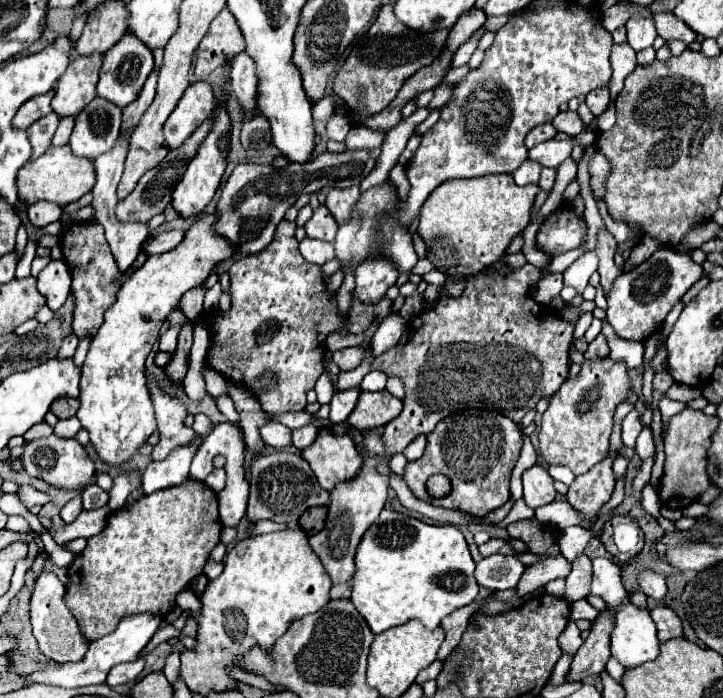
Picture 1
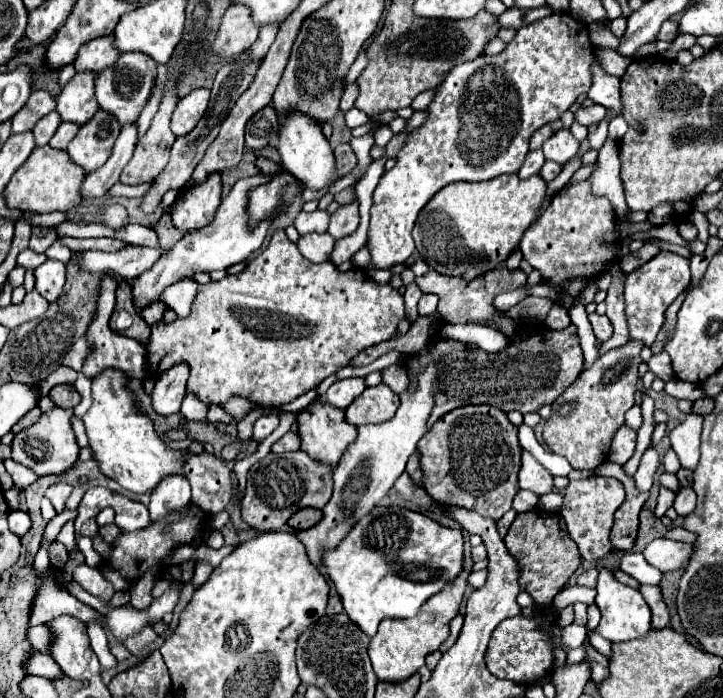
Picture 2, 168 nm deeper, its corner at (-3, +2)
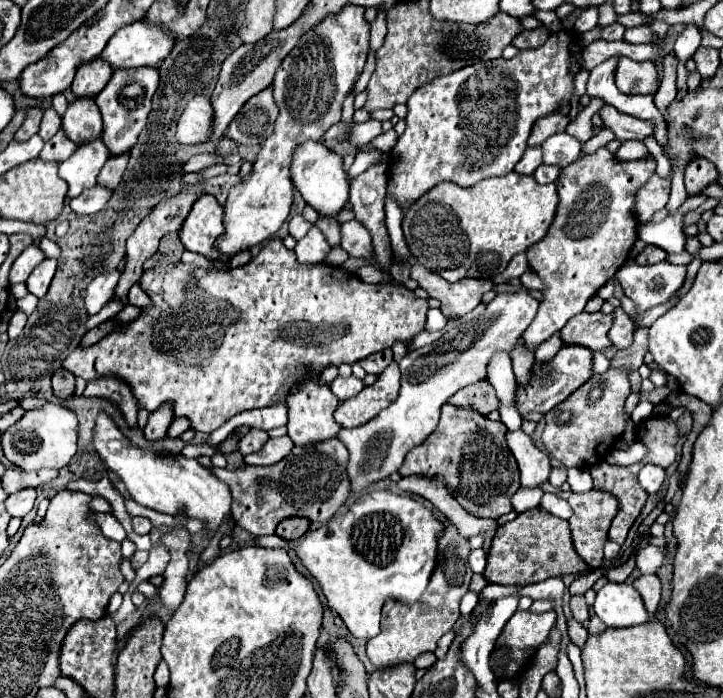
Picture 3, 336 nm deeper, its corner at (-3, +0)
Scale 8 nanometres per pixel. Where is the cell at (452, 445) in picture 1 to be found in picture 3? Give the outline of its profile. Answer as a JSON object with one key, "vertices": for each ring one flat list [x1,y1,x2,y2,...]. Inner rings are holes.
{"vertices":[[449,403,441,407,439,425,427,441,405,455,399,475,437,477,467,513,487,519,499,519,513,511,511,497,521,487,517,461,513,461,513,455,505,445,505,425,501,425,501,421,489,421,479,413,471,413,471,409,457,409]]}

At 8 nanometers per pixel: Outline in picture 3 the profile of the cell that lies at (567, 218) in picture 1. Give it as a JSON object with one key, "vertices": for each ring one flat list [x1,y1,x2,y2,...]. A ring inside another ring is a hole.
{"vertices":[[605,145,589,155,577,157,561,169,557,179,559,207,547,235,527,249,531,269,545,281,545,301,537,317,523,333,523,345,531,353,557,333,571,317,581,313,587,301,611,281,637,241,635,195,655,173,655,161,619,161]]}

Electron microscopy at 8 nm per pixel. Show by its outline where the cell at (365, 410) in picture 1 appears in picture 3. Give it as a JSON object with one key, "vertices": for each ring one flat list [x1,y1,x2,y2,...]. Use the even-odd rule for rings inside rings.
{"vertices":[[391,363,373,385,363,387,361,393,341,401,335,411,335,421,341,427,359,427,371,421,381,409,389,407,399,394,400,389,399,365]]}

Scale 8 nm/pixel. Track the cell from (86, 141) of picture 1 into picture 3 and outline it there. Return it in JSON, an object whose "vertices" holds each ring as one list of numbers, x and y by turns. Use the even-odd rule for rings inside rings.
{"vertices":[[103,141,79,145,77,151,59,165,59,177,65,179,69,185,67,199,77,197,83,189,91,189,107,159,109,151,105,149]]}

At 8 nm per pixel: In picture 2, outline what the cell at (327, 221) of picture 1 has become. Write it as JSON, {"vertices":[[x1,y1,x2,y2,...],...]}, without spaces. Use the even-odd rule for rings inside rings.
{"vertices":[[301,211,295,219,295,227,299,231,299,235,307,235,307,233,325,233,329,225,329,213,327,211,313,211,313,213,305,213]]}

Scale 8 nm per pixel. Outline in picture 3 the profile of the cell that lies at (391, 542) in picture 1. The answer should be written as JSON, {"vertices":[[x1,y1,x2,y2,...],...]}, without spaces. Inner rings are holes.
{"vertices":[[373,491,319,529,307,531,295,547,277,535,261,537,257,543,293,551,311,577,317,579,327,607,343,619,349,633,371,639,379,633,381,607,389,597,413,603,423,595,435,569,439,533,443,533,443,523,423,503,391,491]]}

